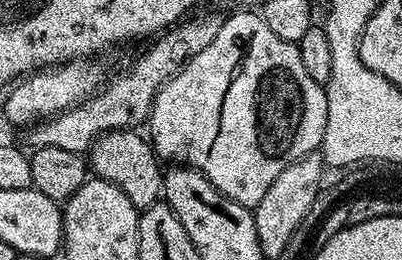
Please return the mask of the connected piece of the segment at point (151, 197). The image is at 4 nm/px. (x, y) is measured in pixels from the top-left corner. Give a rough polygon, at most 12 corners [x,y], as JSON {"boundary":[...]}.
{"boundary":[[117,129],[88,150],[89,172],[139,211],[159,204],[164,169],[149,140]]}

